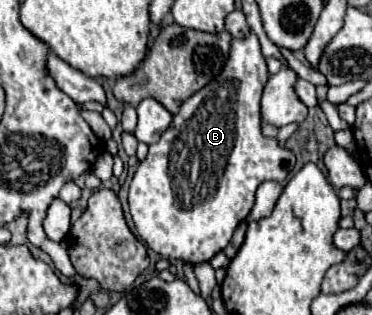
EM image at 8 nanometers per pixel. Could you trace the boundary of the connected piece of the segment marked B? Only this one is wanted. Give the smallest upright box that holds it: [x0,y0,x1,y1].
[130,31,294,265]

